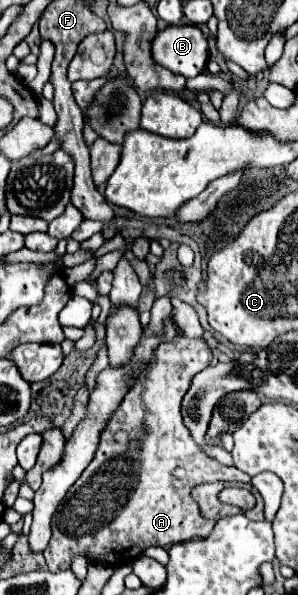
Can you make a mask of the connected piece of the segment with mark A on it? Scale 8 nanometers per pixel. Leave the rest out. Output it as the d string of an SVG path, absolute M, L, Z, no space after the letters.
M174 336L172 342L164 342L156 348L156 354L152 358L152 364L148 364L136 384L128 390L124 396L120 408L114 412L112 420L108 422L106 432L102 432L102 440L98 446L98 452L94 460L88 464L88 468L82 472L82 476L72 484L64 500L60 502L60 508L56 508L52 516L52 538L50 544L44 550L44 558L48 564L48 570L58 572L70 568L72 556L96 556L108 562L110 566L116 564L130 564L134 556L138 556L142 550L150 546L162 546L170 548L172 544L186 542L192 538L204 538L212 532L214 520L204 520L196 500L192 498L192 488L196 484L204 482L250 482L252 478L234 468L224 466L200 452L196 442L192 440L188 428L182 422L180 404L190 388L192 376L196 372L204 370L212 360L212 350L204 344L202 338L186 338L186 336Z

